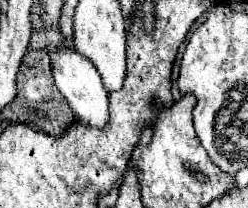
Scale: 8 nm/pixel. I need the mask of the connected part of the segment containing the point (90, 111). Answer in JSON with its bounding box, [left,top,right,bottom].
[50,46,108,128]

